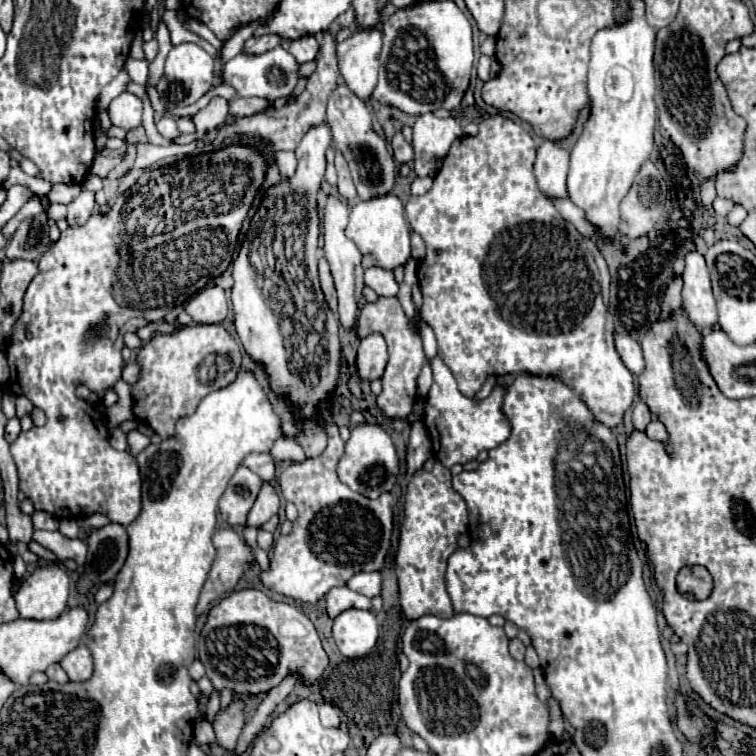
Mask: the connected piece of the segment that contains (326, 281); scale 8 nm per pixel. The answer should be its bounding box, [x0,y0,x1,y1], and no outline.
[318,258,336,312]

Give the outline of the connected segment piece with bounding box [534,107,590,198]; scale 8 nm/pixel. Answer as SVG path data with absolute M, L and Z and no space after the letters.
M584 108L578 117L576 129L558 144L544 140L538 148L538 158L534 164L534 176L538 188L550 198L568 198L567 176L570 166L570 151L583 131L583 124L589 116L589 108Z

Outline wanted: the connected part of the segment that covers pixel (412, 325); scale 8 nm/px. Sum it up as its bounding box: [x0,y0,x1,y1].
[354,298,428,420]

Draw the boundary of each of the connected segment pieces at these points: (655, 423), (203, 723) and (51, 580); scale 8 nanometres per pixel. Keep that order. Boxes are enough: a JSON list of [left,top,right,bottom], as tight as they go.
[[646,420,668,444],[194,720,216,744],[14,564,70,620]]

